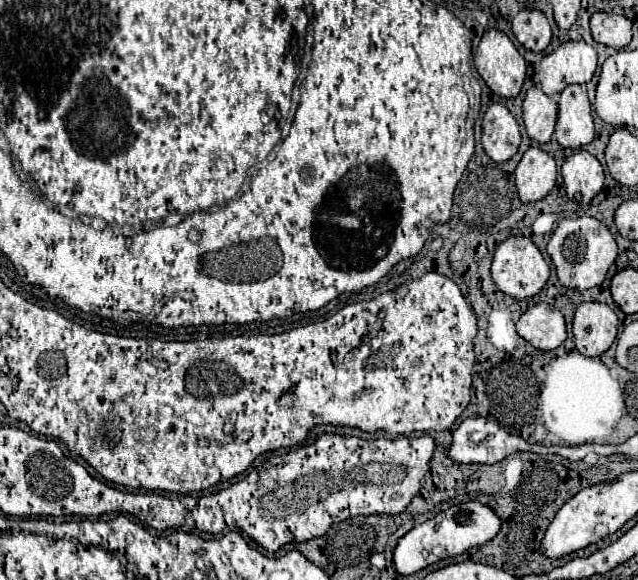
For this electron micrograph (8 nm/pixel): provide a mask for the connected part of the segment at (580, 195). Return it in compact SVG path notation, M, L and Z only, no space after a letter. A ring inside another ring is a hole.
M575 151L569 155L563 165L563 187L567 197L577 203L589 203L603 189L603 167L587 151Z

